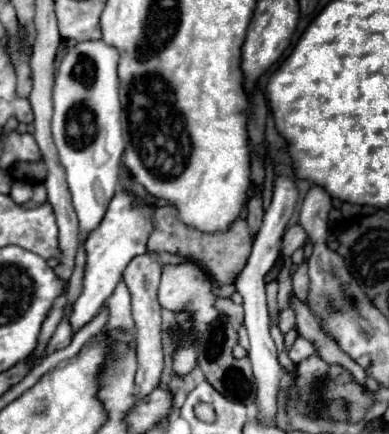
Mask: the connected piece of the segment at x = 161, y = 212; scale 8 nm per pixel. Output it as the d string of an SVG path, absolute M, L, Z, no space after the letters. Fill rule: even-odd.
M161 206L155 208L153 212L153 224L155 230L149 238L149 252L171 252L171 254L179 254L187 260L193 260L201 266L207 268L207 272L217 280L217 282L235 282L235 278L239 276L239 272L243 270L249 254L251 254L251 244L253 244L253 234L249 230L247 220L237 218L225 232L203 232L203 230L195 230L187 224L183 224L177 218L177 210L171 206Z

